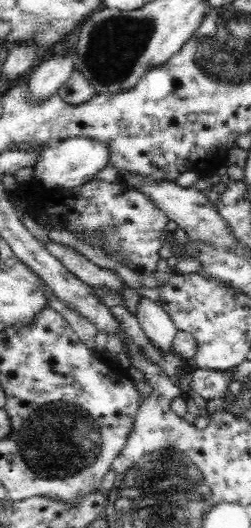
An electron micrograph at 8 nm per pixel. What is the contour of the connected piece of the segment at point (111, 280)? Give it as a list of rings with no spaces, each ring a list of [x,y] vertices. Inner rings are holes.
[[[51,243],[45,244],[45,247],[56,257],[70,272],[75,273],[83,283],[90,286],[105,286],[115,292],[121,289],[121,277],[115,272],[100,268],[93,264],[91,260],[85,258],[79,252],[68,250],[65,246]]]

